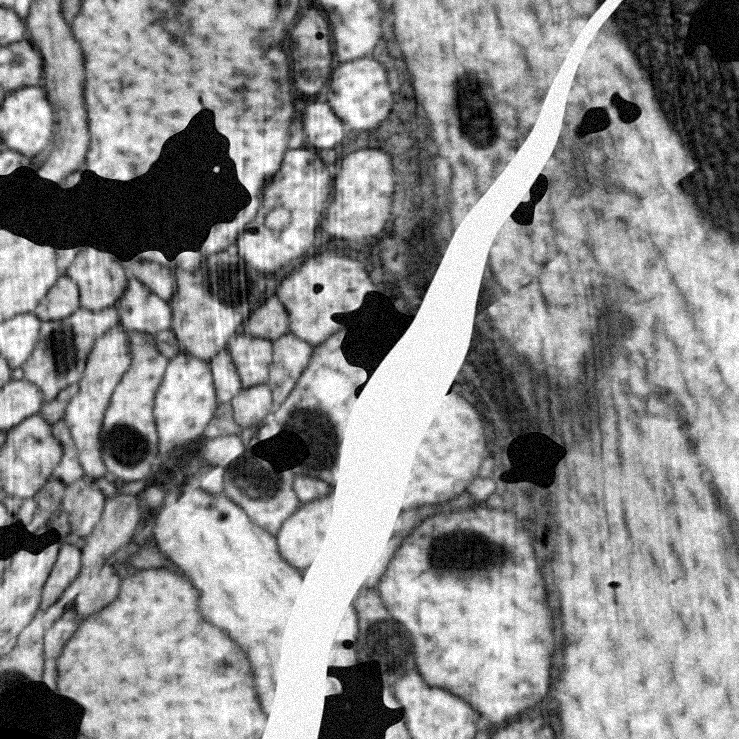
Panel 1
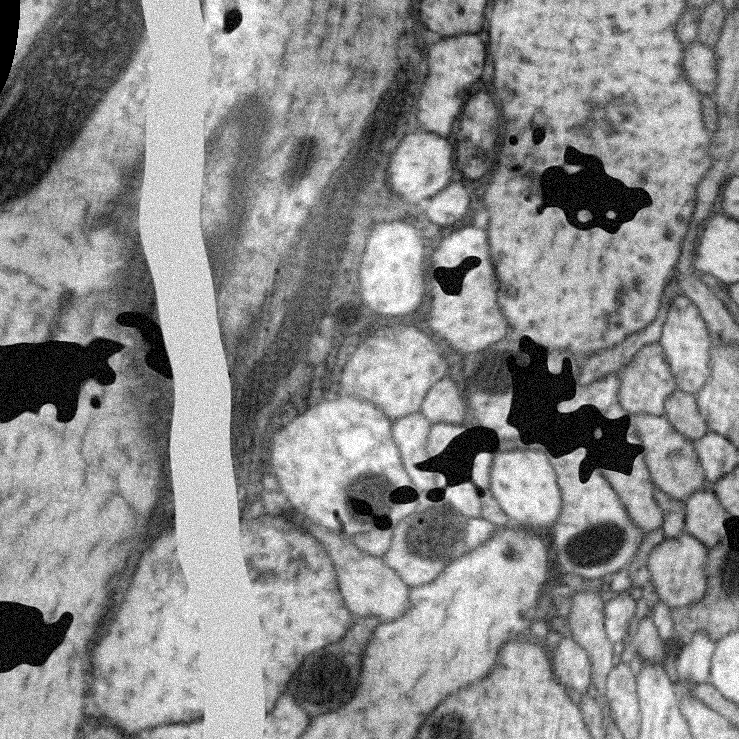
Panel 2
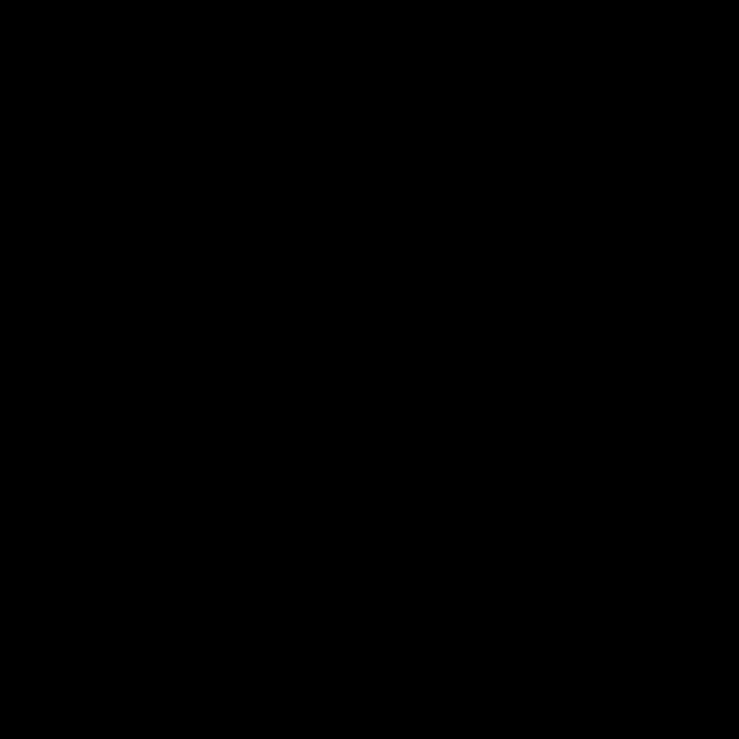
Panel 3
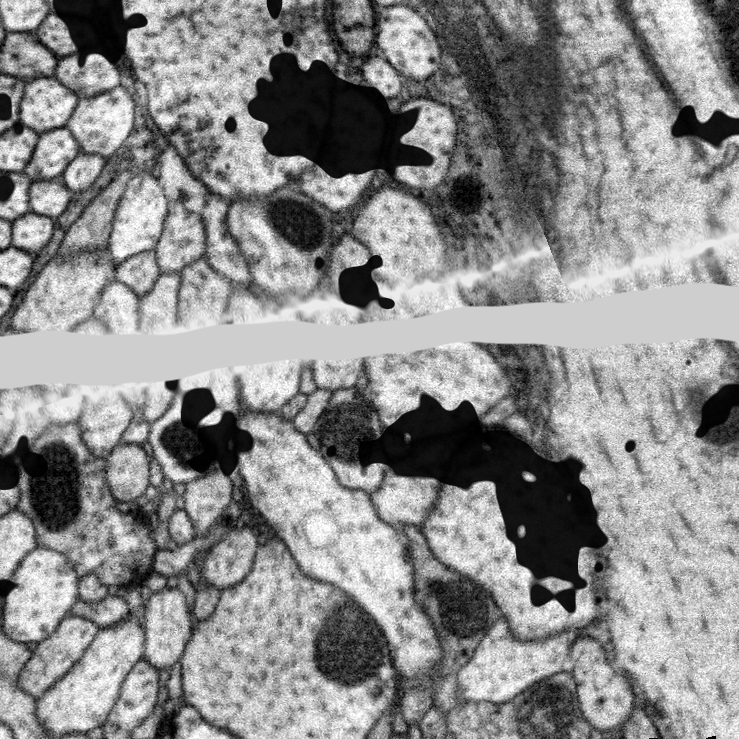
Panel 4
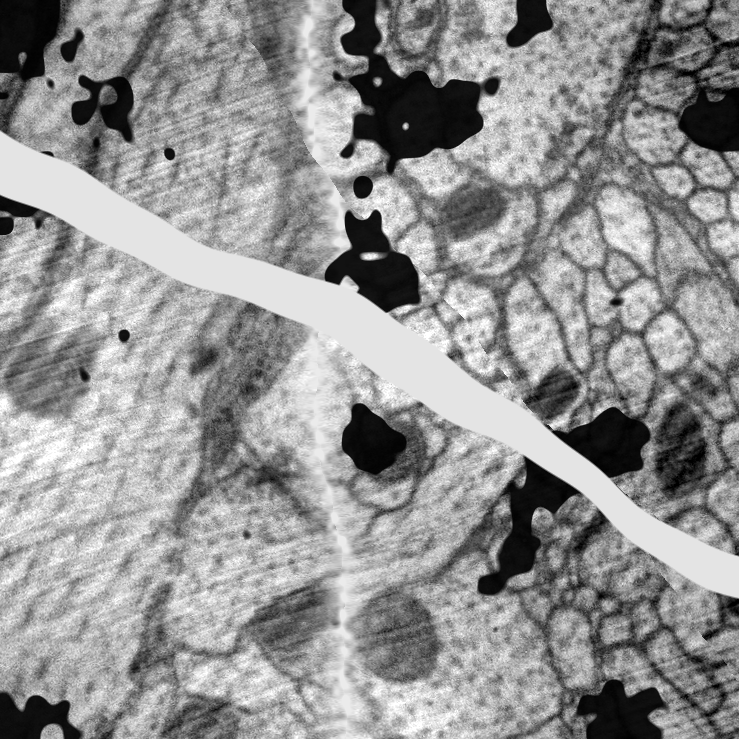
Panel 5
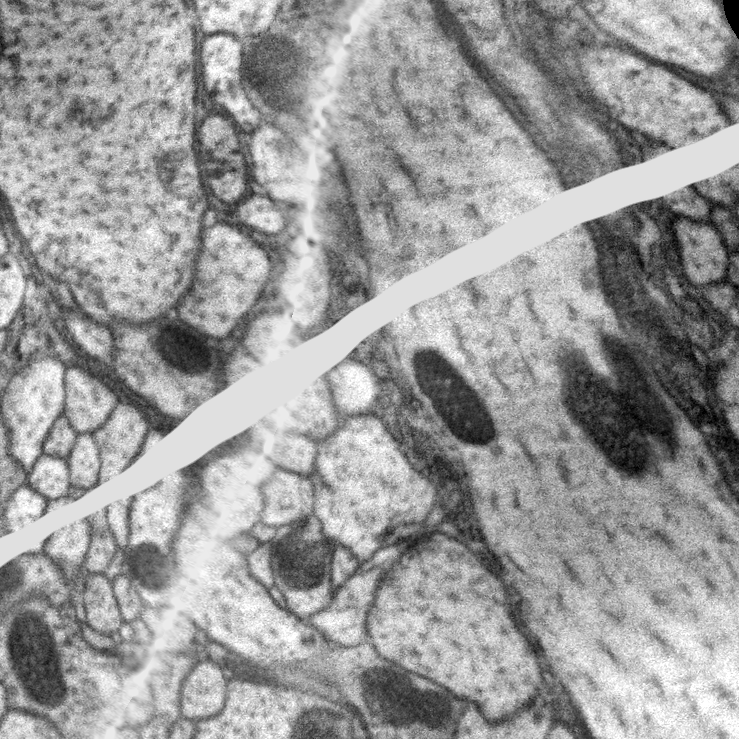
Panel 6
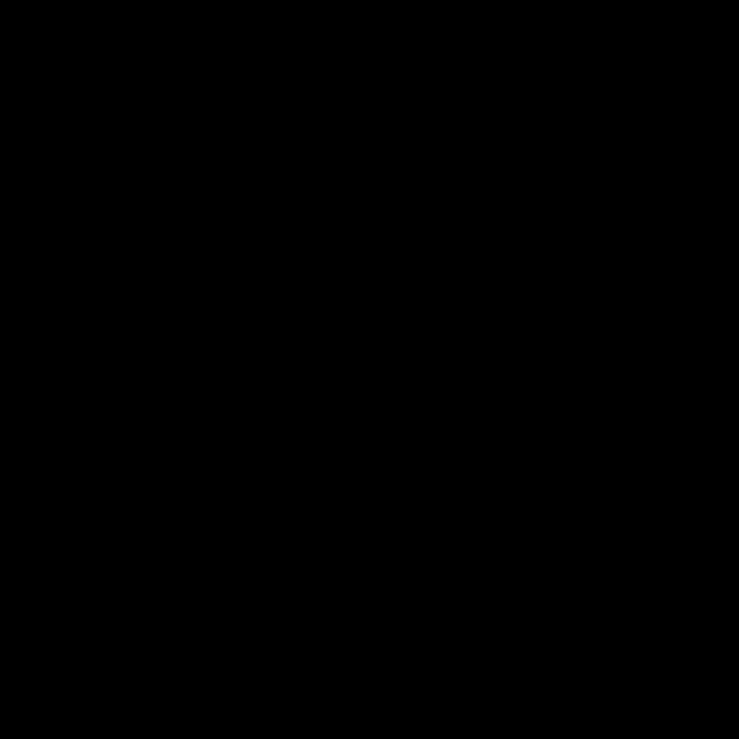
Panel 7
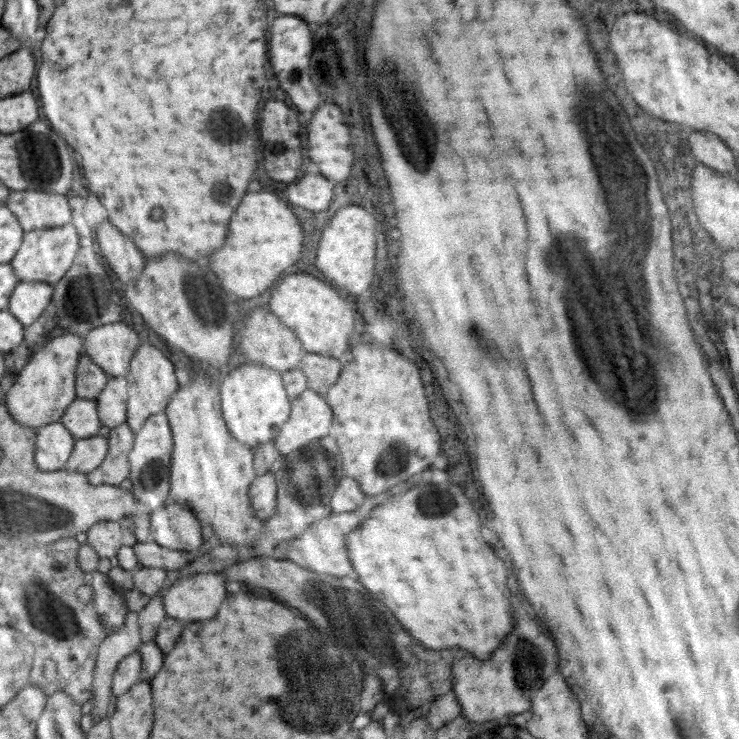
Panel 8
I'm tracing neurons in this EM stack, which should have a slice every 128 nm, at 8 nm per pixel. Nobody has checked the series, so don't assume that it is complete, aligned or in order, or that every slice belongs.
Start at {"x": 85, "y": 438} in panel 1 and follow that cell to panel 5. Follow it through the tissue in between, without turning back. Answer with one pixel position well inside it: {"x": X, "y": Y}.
{"x": 563, "y": 283}

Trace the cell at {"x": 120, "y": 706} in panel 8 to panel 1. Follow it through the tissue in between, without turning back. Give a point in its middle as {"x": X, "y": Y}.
{"x": 66, "y": 563}

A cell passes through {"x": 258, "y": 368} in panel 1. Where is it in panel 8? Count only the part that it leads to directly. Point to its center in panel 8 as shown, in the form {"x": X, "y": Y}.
{"x": 308, "y": 420}

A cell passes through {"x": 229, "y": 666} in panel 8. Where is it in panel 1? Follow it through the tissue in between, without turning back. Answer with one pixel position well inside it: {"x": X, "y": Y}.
{"x": 145, "y": 677}

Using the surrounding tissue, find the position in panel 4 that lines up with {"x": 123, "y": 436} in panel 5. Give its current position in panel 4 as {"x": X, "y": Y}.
{"x": 639, "y": 454}

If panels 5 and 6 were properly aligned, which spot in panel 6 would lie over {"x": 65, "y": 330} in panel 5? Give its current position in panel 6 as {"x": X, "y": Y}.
{"x": 617, "y": 396}

